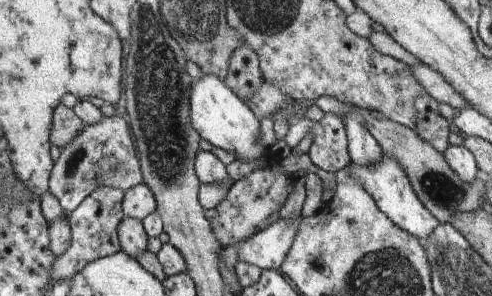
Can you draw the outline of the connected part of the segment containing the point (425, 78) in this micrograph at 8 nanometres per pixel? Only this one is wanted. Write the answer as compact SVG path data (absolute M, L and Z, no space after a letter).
M420 64L411 67L416 81L428 91L437 101L442 102L458 109L470 108L470 103L444 79L444 75L429 65Z

